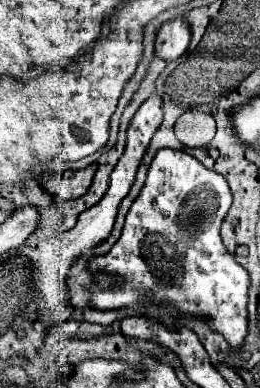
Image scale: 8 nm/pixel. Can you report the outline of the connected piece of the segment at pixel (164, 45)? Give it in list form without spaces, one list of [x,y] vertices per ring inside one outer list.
[[[175,18],[161,26],[155,40],[155,52],[159,58],[171,62],[177,60],[191,42],[191,30],[187,18]]]

